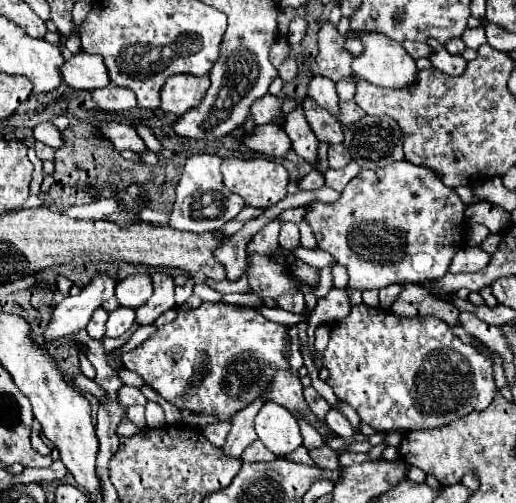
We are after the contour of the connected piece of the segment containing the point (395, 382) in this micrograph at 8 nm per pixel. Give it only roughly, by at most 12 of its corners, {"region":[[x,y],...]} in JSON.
{"region":[[354,305],[326,383],[376,431],[448,425],[496,395],[438,317]]}

